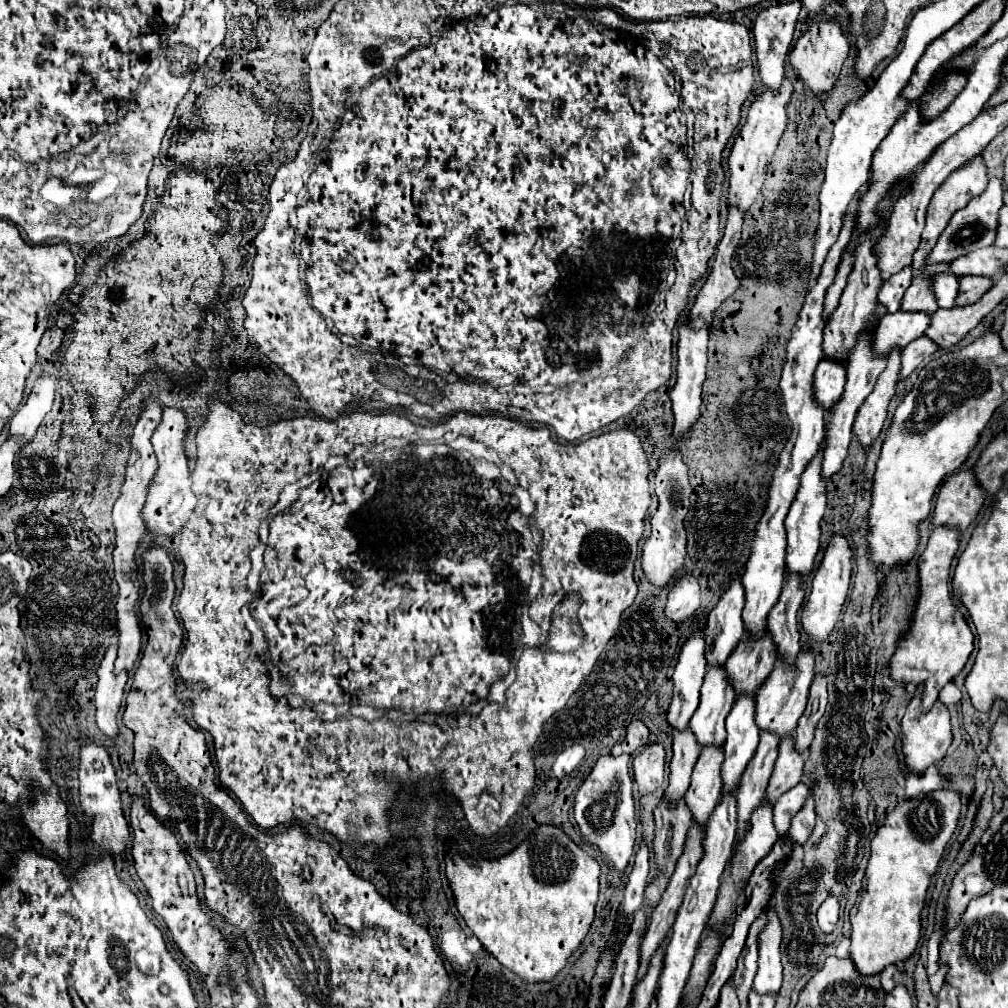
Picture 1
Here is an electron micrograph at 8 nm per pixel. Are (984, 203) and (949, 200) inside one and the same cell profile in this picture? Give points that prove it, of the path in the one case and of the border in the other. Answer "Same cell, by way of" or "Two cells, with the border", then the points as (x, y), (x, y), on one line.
Two cells, with the border (939, 239), (943, 230), (948, 226), (953, 214), (957, 210), (963, 209), (963, 206), (966, 206), (971, 198), (982, 194), (987, 189), (990, 177)

